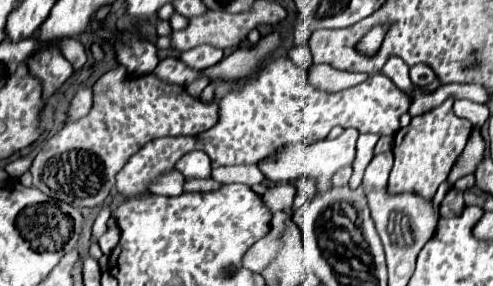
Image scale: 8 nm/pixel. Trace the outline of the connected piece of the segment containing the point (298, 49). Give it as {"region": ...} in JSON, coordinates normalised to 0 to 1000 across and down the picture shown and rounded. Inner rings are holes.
{"region":[[[596,161],[588,182],[584,182],[588,210],[613,238],[629,231],[633,210],[629,210],[629,182],[625,182],[625,161]]]}

